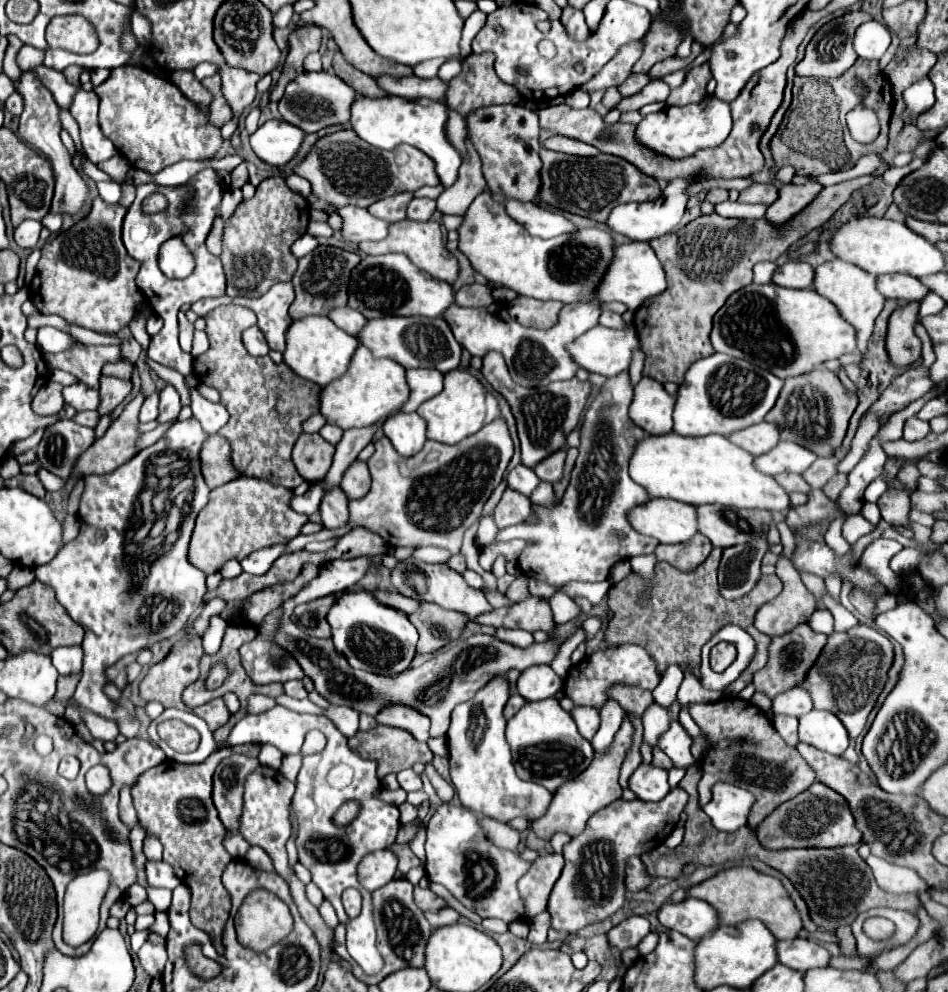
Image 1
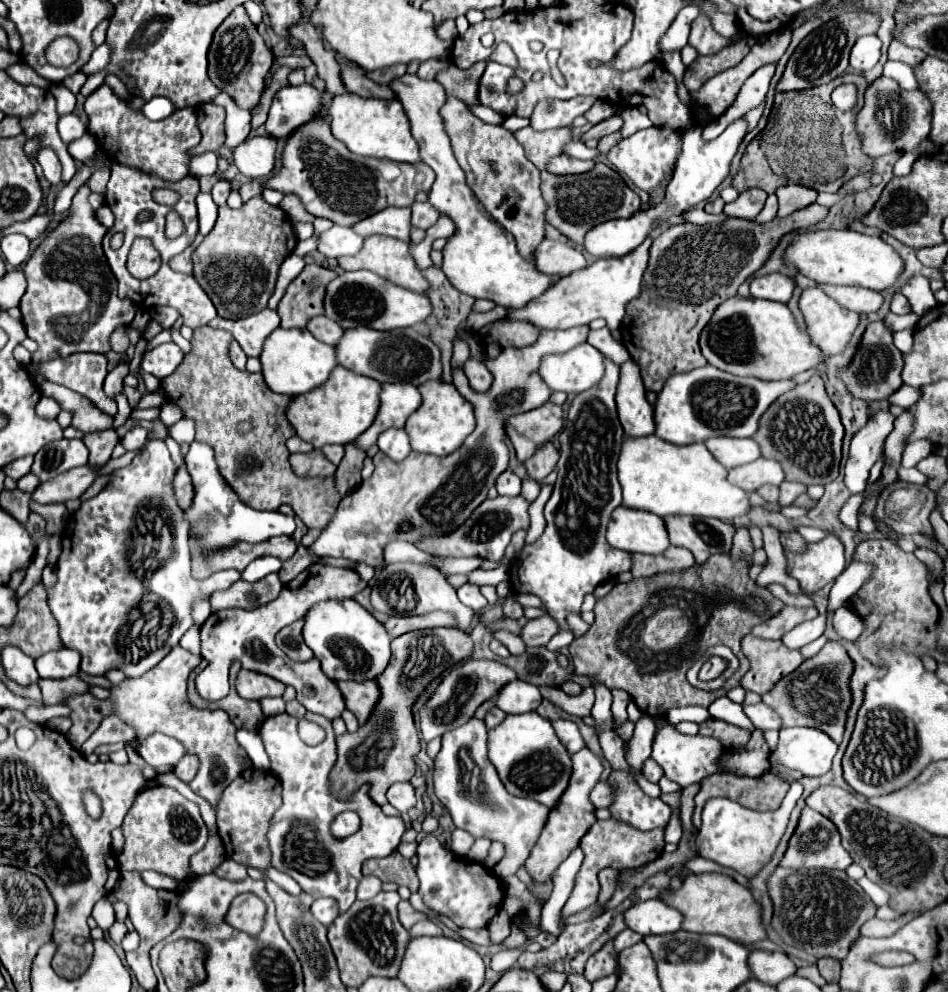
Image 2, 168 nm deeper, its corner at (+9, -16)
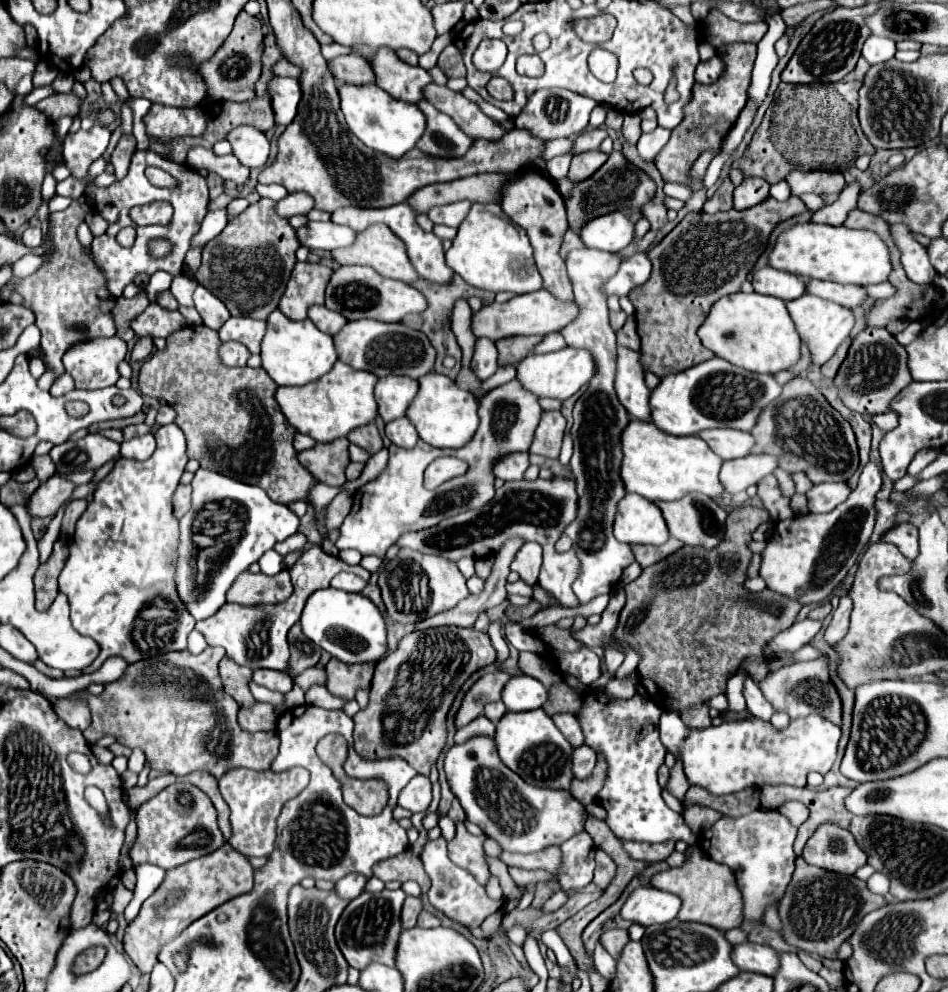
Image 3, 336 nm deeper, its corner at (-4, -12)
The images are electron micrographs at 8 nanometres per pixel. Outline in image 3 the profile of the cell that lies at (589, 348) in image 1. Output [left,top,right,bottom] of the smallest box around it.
[516,348,594,400]

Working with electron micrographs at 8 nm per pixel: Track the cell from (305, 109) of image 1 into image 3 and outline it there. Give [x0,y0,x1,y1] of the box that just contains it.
[268,78,302,126]

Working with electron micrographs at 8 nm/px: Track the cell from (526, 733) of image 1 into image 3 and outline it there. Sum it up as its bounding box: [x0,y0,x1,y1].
[494,710,572,788]

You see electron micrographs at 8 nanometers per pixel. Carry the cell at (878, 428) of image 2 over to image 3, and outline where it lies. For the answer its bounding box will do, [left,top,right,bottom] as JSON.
[758,462,882,604]

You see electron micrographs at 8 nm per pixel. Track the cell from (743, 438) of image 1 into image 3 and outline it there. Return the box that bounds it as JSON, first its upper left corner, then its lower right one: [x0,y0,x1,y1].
[698,430,754,460]

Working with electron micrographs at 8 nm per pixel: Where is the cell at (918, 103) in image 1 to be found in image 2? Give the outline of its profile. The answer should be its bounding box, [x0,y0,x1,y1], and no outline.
[885,62,919,90]

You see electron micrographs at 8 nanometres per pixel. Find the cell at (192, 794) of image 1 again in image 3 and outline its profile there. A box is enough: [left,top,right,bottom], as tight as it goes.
[130,784,226,870]

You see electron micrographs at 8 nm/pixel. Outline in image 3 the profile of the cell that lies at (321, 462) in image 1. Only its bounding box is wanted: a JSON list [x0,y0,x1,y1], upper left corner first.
[298,438,350,486]

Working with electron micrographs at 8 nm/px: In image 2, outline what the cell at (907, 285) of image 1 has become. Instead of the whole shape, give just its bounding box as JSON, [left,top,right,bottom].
[821,284,885,314]

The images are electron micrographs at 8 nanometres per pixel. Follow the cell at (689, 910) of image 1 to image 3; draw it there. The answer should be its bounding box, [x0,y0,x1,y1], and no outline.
[620,886,680,926]

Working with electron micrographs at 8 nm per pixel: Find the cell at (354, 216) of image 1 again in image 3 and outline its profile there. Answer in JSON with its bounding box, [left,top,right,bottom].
[296,222,356,250]

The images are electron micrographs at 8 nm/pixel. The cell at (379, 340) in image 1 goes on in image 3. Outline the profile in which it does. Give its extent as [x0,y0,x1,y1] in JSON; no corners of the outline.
[334,320,436,380]

